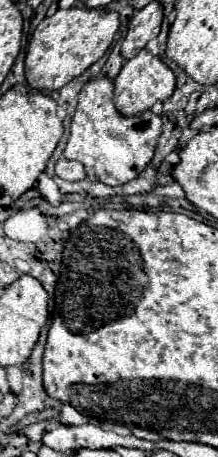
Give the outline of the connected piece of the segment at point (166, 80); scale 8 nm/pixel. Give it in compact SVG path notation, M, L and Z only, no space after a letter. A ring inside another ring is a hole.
M143 49L133 59L123 63L123 67L113 83L115 83L115 101L113 101L115 109L123 115L139 117L145 111L149 111L155 101L165 101L167 97L171 97L171 93L175 89L175 75L159 57L153 57Z

